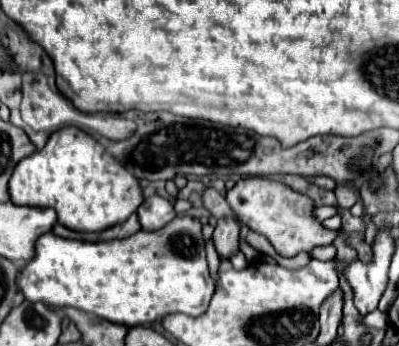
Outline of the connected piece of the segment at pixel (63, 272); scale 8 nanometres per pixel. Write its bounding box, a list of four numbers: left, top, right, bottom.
[16,217,214,327]

